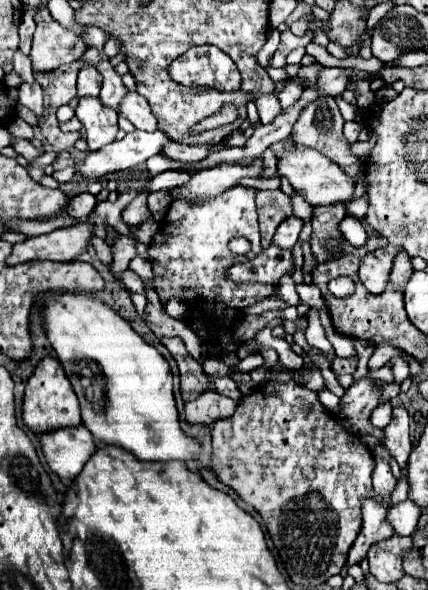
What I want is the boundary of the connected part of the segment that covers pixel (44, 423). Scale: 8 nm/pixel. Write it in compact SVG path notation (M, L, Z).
M50 355L40 359L40 363L36 365L34 373L30 375L30 379L26 383L24 401L22 401L22 419L24 419L24 425L38 435L54 431L54 429L62 429L62 427L78 427L82 423L78 397L68 381L62 365Z

